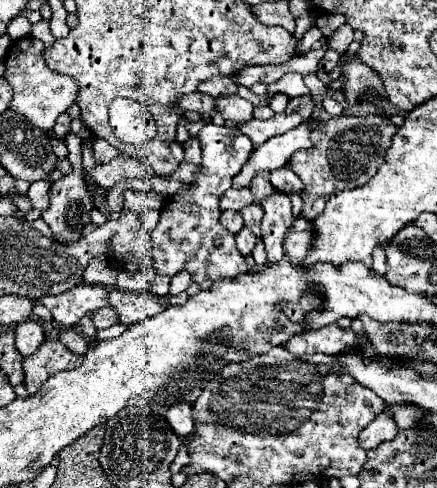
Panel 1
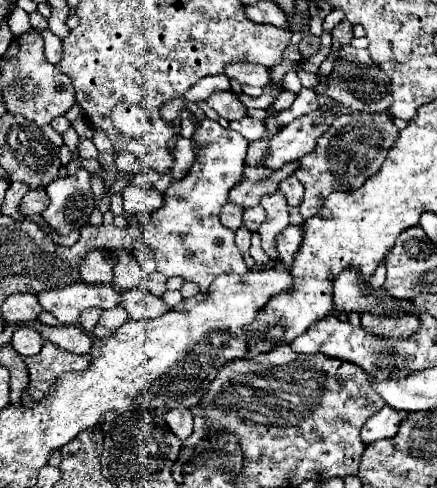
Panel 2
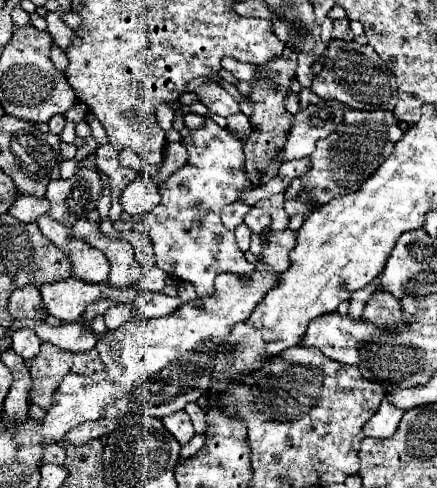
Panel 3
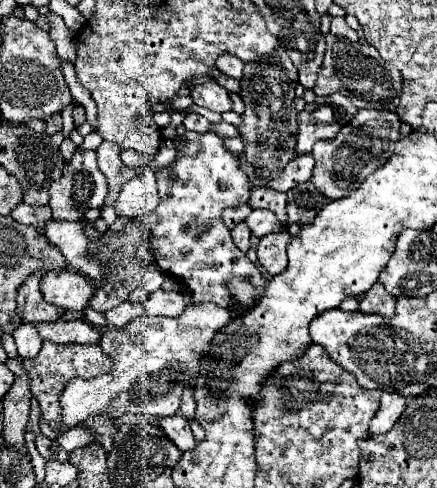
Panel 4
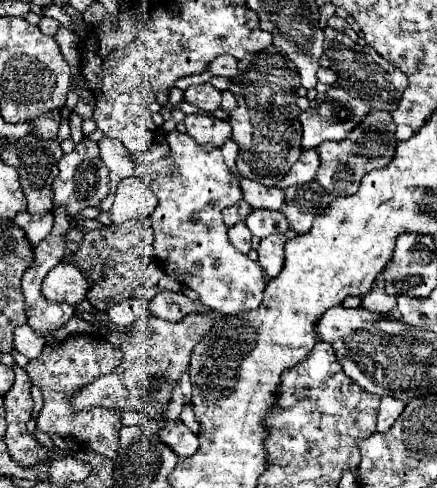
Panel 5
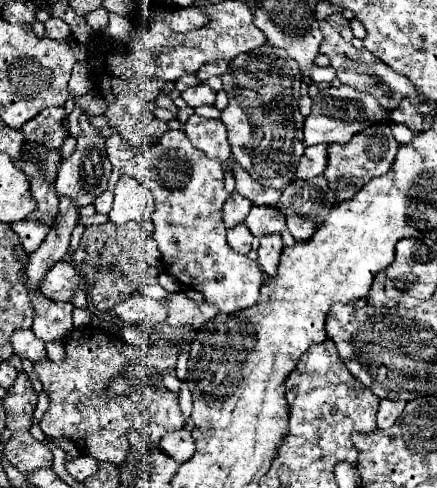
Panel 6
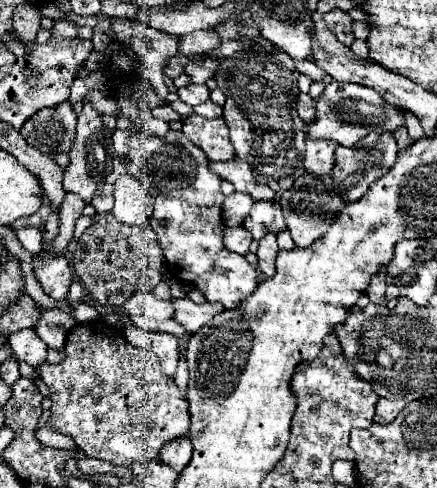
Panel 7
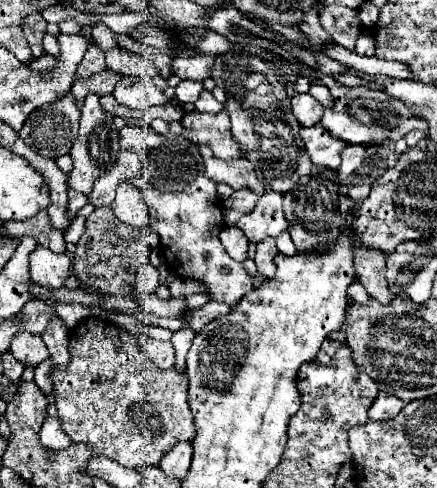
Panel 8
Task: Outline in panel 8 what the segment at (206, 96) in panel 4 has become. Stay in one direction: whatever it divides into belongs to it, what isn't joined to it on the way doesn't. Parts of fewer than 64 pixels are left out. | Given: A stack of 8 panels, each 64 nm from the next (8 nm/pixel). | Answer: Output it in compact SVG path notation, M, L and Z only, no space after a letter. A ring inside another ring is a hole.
M182 80L180 86L176 88L176 98L180 102L196 102L200 94L204 92L202 82L192 82L192 80Z

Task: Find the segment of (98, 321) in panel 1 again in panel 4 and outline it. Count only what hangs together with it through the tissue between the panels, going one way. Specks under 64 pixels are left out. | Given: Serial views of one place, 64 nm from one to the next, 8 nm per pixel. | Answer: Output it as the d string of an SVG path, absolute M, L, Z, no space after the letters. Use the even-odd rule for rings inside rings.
M122 302L120 306L106 312L106 322L112 328L122 328L126 322L144 316L144 306L140 302Z

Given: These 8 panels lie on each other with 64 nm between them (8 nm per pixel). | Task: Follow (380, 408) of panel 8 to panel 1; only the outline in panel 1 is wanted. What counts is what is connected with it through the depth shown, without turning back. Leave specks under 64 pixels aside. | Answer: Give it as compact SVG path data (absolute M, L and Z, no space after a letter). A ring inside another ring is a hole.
M382 410L362 432L360 432L360 446L370 452L372 448L380 446L382 442L392 440L398 434L396 424L392 422L388 410Z

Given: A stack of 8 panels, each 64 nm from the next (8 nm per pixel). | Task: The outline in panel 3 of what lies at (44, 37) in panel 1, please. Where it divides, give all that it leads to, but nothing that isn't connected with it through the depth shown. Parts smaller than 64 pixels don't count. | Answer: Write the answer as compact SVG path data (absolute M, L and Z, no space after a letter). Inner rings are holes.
M52 40L52 48L50 48L50 54L52 54L52 60L54 60L54 66L58 68L58 70L66 70L66 52L60 48L60 46L56 46L56 42Z

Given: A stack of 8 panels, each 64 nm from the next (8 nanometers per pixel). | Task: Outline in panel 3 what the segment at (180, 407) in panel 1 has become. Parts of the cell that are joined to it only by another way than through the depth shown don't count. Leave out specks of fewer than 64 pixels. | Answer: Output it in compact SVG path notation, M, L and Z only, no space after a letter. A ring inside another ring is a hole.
M180 410L180 412L172 412L170 416L164 416L162 418L164 426L168 428L168 432L180 442L180 444L186 444L192 440L194 436L194 428L192 428L192 422L190 422L190 416Z

